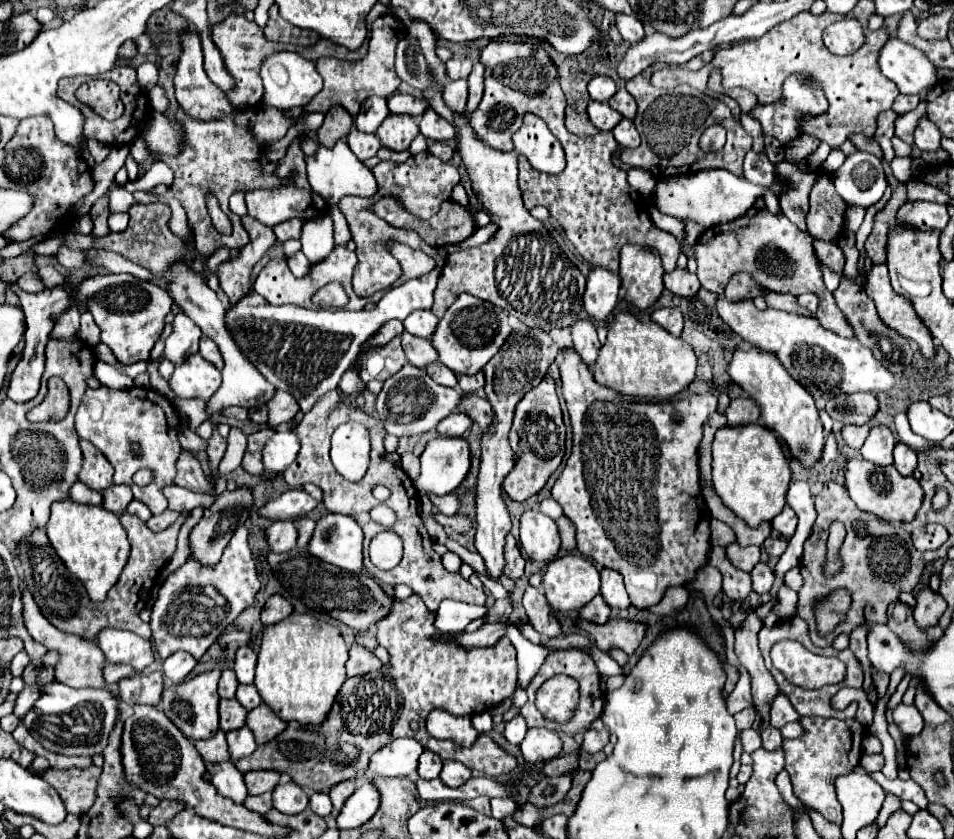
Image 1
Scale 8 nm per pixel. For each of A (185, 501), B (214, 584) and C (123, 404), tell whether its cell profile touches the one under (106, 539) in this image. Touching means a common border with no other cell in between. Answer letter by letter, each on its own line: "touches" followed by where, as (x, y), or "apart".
A: apart
B: apart
C: touches (128, 486)

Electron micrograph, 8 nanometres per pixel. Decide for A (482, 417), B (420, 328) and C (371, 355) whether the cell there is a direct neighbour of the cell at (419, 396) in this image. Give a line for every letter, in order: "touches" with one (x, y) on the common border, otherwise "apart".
A: touches (459, 402)
B: apart
C: touches (395, 372)

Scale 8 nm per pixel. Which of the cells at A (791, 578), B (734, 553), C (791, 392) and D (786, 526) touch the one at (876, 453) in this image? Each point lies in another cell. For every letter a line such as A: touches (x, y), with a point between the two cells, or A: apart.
A: apart
B: apart
C: apart
D: apart

